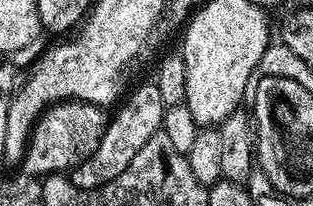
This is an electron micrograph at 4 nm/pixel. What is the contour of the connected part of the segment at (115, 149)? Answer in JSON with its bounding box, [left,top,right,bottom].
[71,84,166,190]

